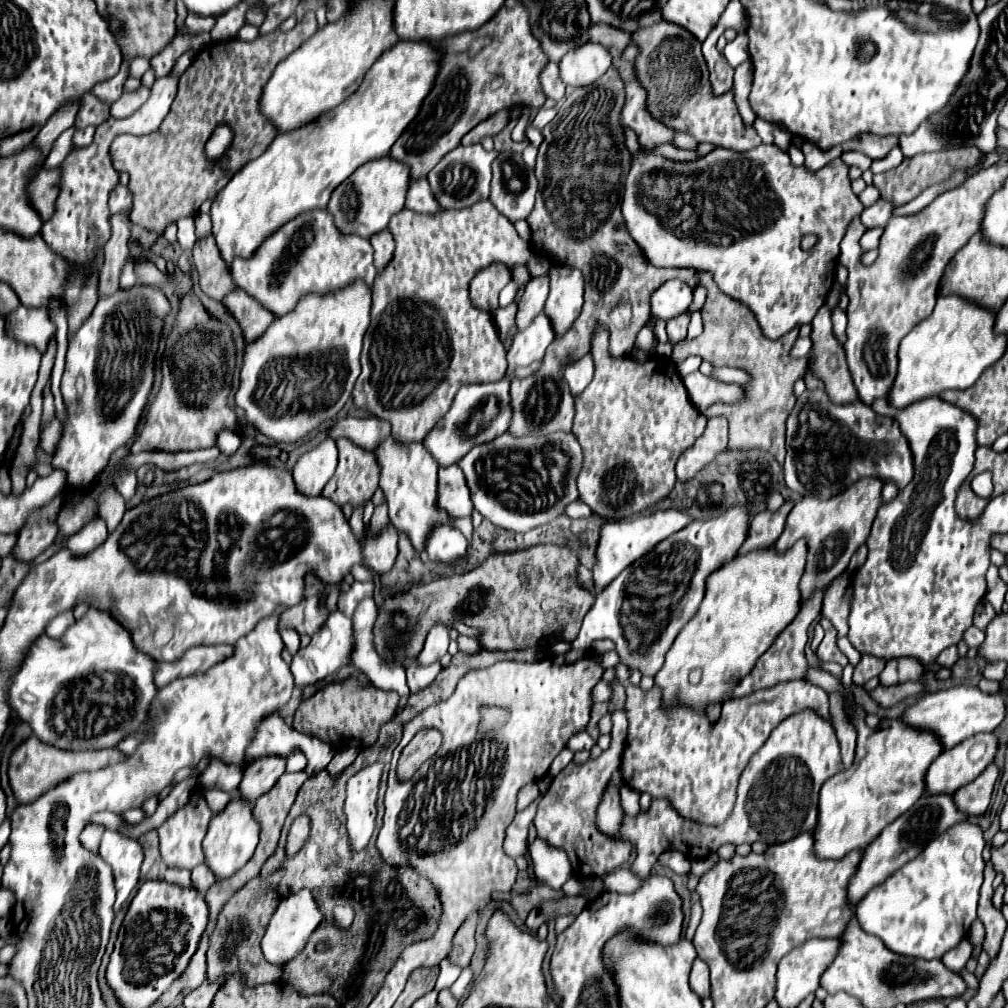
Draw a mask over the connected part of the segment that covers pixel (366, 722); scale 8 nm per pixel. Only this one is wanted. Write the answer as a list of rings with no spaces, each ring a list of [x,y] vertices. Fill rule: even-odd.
[[[351,677],[343,679],[343,681],[331,681],[329,685],[321,687],[313,697],[305,699],[297,707],[293,727],[299,733],[313,735],[321,741],[337,741],[337,745],[335,745],[337,749],[343,749],[345,745],[365,747],[365,745],[377,741],[381,727],[385,723],[389,723],[389,719],[395,715],[397,703],[399,703],[397,691],[375,689],[373,685],[361,687]]]

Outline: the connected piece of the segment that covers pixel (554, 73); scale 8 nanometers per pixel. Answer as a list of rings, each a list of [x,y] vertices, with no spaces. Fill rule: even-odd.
[[[547,61],[540,74],[540,83],[547,98],[559,101],[564,97],[566,85],[560,78],[557,63]]]

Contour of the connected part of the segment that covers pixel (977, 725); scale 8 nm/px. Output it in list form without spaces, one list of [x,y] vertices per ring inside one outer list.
[[[957,685],[951,689],[927,693],[921,699],[917,699],[911,707],[907,707],[901,715],[901,721],[911,729],[923,729],[931,731],[939,737],[943,749],[951,749],[957,743],[961,743],[967,737],[973,737],[977,733],[991,733],[1005,717],[1005,695],[999,691],[995,695],[987,695],[979,691],[977,687],[969,685]]]

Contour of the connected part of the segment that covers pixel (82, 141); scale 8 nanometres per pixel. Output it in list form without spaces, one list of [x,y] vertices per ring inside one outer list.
[[[88,126],[81,130],[76,130],[74,134],[74,143],[77,148],[82,148],[90,145],[93,141],[95,127]]]

